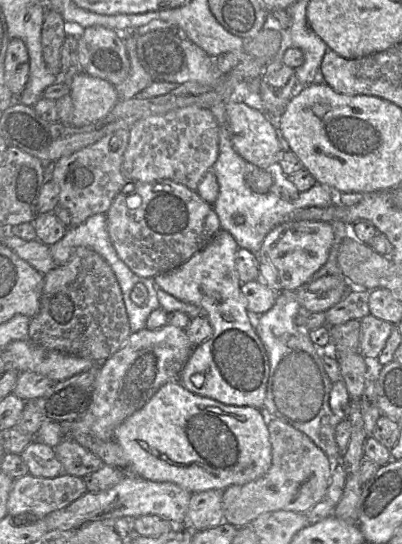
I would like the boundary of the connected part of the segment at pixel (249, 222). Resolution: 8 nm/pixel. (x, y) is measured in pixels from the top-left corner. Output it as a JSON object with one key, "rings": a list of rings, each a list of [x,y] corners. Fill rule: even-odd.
{"rings":[[[219,103],[210,110],[218,124],[219,132],[219,153],[212,167],[218,180],[219,194],[212,206],[220,220],[221,229],[228,231],[234,237],[239,248],[245,248],[258,255],[265,236],[276,225],[284,222],[289,213],[308,207],[327,207],[337,200],[336,193],[319,183],[307,191],[299,192],[298,198],[294,201],[284,200],[273,192],[266,194],[253,192],[244,179],[248,162],[235,151],[231,142],[226,103]],[[236,216],[243,217],[244,222],[237,224]]]}

